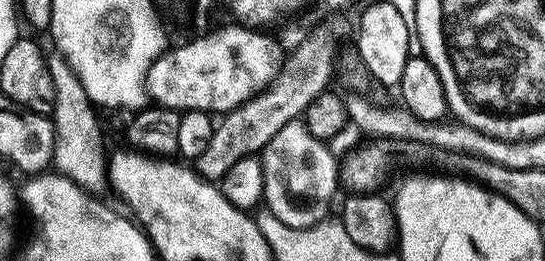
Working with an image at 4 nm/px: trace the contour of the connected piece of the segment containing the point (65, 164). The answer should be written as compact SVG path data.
M53 51L48 54L51 87L55 89L55 103L51 120L53 133L56 135L53 148L53 165L56 172L74 181L81 189L94 195L101 195L107 189L107 153L101 147L101 125L97 122L98 110L89 100L87 91L83 91L83 83L79 83L79 75L75 75L67 59Z

